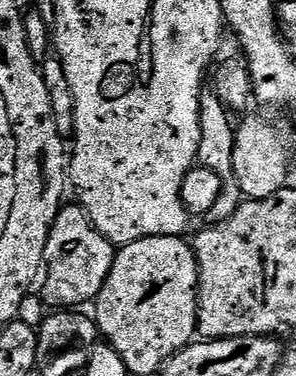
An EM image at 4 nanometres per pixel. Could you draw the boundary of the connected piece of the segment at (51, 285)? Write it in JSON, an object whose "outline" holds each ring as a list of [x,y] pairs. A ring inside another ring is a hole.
{"outline":[[[76,203],[69,205],[59,210],[50,229],[45,245],[45,271],[40,290],[47,308],[58,311],[78,309],[97,300],[117,257],[116,247],[94,228],[82,207]]]}

